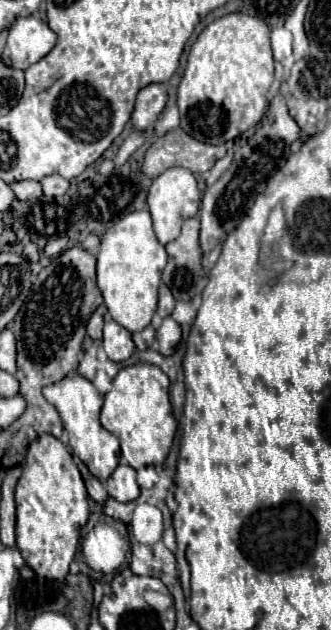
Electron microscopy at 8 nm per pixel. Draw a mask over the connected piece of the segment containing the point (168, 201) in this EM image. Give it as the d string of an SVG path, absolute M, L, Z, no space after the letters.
M173 167L173 169L167 169L165 173L161 173L159 177L155 177L153 183L151 183L149 195L147 195L147 205L149 205L149 213L151 213L151 219L153 219L153 229L155 229L155 235L157 235L159 243L167 245L169 241L177 239L183 221L197 215L199 203L201 203L201 195L199 195L197 179L189 169Z

